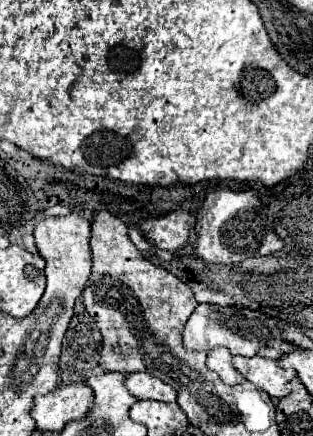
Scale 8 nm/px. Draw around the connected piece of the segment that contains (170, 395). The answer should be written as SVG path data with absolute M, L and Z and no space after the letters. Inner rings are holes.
M131 372L125 376L125 386L135 398L149 398L161 402L175 402L177 392L159 380L157 376L149 376L145 372Z

